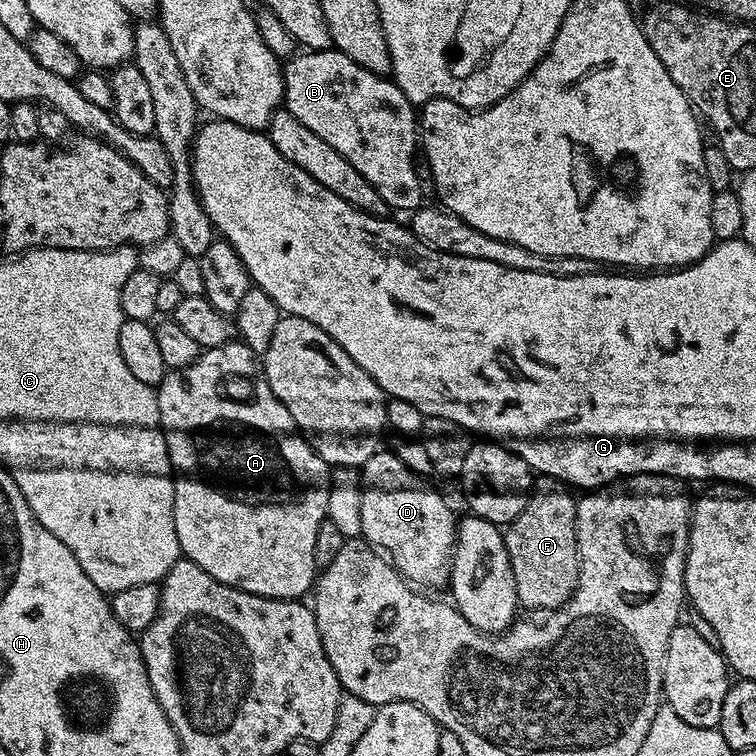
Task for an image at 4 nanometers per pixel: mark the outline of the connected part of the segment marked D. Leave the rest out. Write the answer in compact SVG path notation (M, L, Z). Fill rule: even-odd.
M385 450L376 451L362 466L362 487L360 489L360 493L362 494L362 530L360 531L360 536L363 537L367 543L371 544L373 548L386 554L392 567L395 568L409 584L419 586L424 590L432 590L428 588L440 588L443 584L445 587L452 578L452 552L456 548L456 525L458 523L458 516L452 513L452 508L444 501L443 494L435 492L435 490L428 485L428 482L421 479L416 473L411 472L410 469L399 460L395 451L384 451Z

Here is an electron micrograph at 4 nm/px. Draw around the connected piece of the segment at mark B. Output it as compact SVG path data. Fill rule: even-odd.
M335 50L301 51L283 65L282 71L287 112L302 126L310 126L322 142L330 142L378 190L389 209L401 208L411 214L421 207L424 192L416 173L418 112L395 80L374 74Z

